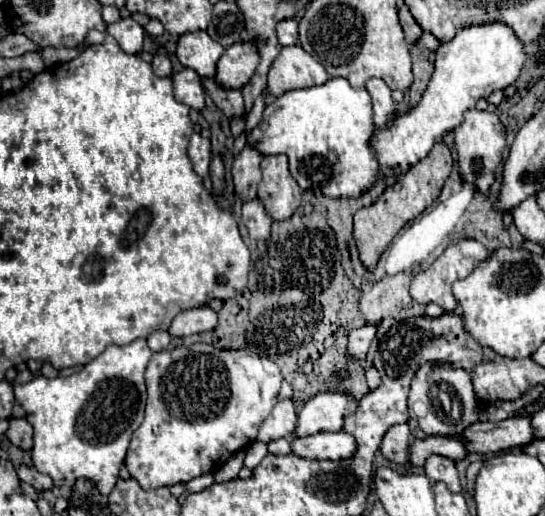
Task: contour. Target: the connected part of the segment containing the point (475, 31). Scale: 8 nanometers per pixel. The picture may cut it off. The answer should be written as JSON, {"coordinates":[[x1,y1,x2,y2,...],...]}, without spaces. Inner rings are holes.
{"coordinates":[[503,22,467,26,459,30,453,40,441,44,433,78,417,108,411,108,405,116,395,116,389,128,377,128,375,132,373,146,381,164,381,178,399,178,425,158,445,132,455,130,463,122,465,110,475,108,477,100,489,98,491,92,511,86,519,78,525,60,523,42,519,42,511,26]]}

